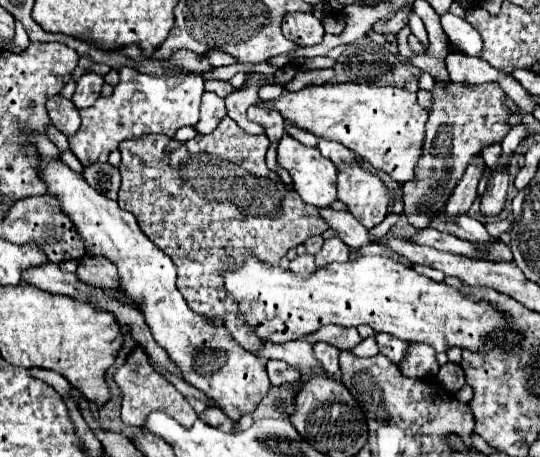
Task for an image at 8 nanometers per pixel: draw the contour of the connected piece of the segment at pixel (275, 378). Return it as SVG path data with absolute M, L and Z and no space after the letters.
M267 361L267 373L271 379L271 385L283 385L299 379L299 371L283 361Z

